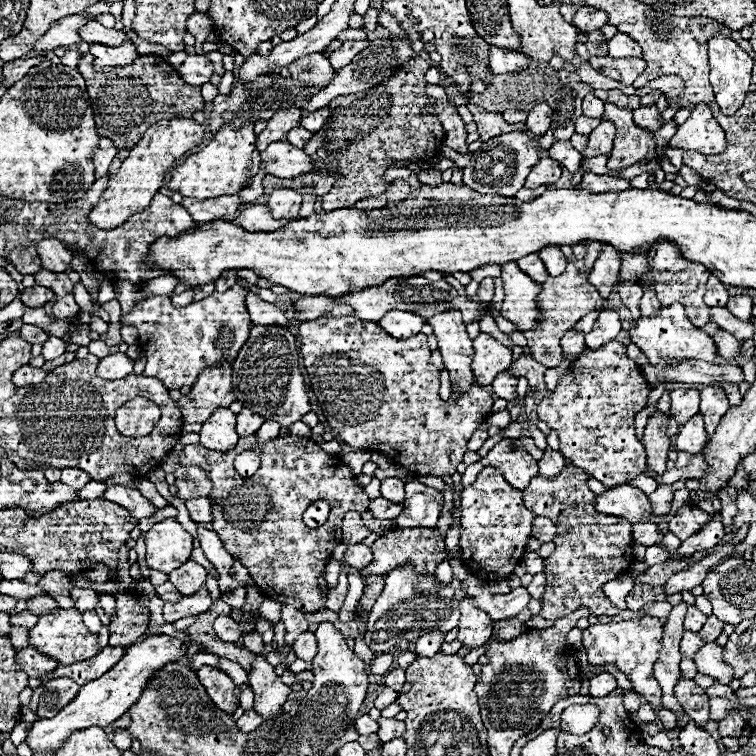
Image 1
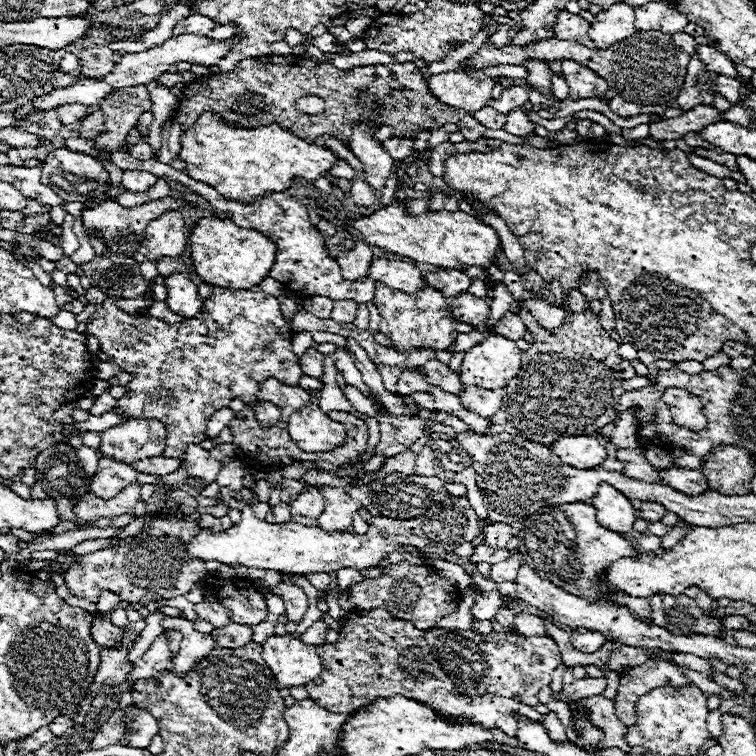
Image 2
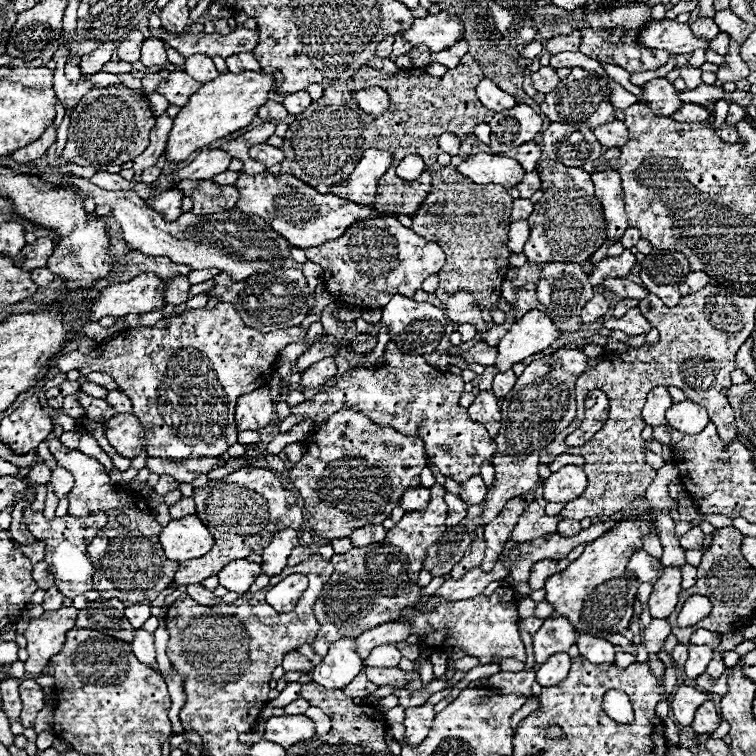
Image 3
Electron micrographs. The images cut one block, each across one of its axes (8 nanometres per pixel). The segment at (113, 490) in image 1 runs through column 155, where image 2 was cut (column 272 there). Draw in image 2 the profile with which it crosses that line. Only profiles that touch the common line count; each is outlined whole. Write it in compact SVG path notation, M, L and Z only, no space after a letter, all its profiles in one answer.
M280 502L276 506L272 506L272 514L276 518L276 522L290 522L292 516L290 516L290 508L286 502Z

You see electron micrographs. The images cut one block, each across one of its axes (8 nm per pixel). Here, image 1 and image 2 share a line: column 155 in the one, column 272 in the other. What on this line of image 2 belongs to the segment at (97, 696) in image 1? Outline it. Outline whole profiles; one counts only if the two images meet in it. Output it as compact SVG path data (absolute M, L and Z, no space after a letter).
M270 636L262 644L262 658L276 676L278 688L304 686L322 672L322 662L314 646L304 646L298 638Z

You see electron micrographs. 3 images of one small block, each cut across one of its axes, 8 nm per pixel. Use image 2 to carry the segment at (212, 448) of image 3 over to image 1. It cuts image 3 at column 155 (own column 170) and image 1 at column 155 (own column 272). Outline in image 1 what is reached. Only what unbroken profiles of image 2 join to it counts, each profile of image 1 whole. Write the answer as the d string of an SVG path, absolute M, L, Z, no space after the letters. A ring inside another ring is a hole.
M236 282L230 290L214 292L206 300L188 304L184 308L174 308L170 304L168 296L152 296L152 298L142 300L140 304L136 304L134 310L130 310L128 314L122 316L122 324L138 328L140 346L148 358L146 370L142 374L150 376L150 378L158 378L168 390L174 390L174 388L182 388L182 386L192 386L198 378L198 372L208 366L216 366L224 360L234 362L238 350L248 340L248 332L250 332L250 324L252 324L248 318L248 310L244 306L246 294L248 294L248 288L242 286L242 282ZM134 398L116 412L116 428L127 437L142 437L156 426L156 404L144 398Z

